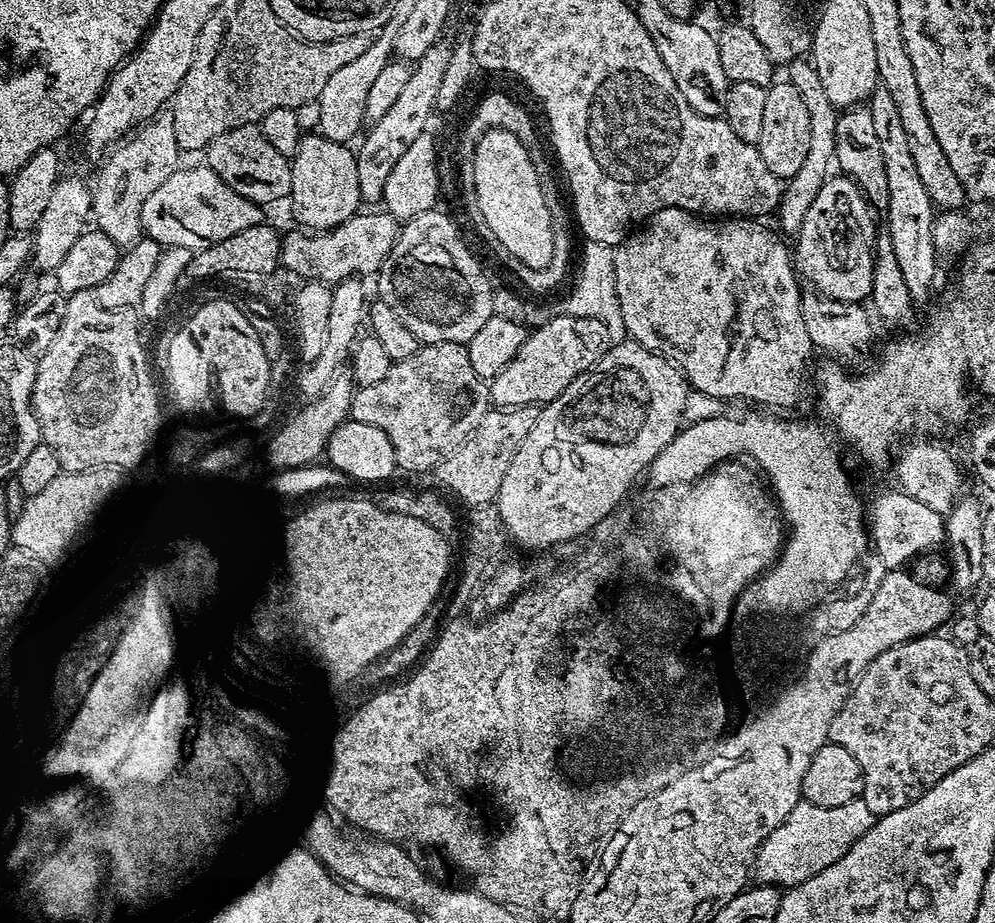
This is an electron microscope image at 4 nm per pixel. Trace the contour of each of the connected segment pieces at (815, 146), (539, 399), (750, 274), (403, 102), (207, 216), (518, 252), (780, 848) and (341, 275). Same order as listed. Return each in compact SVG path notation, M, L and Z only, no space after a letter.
M801 58L793 60L787 65L787 83L802 94L802 102L806 110L810 110L810 150L798 169L798 174L794 174L783 185L780 194L780 206L778 217L780 216L779 231L784 234L795 234L800 231L802 222L806 218L806 210L810 210L814 198L818 198L818 190L827 182L830 173L834 168L836 158L836 117L838 110L830 102L826 89L822 86L822 78L818 78L818 70L812 65L811 59Z
M583 314L556 316L541 328L532 328L522 344L522 350L509 362L506 370L490 382L490 400L501 409L543 406L574 382L586 370L593 368L613 343L608 328L598 318Z
M663 208L652 215L639 230L633 231L623 244L614 248L614 270L616 271L616 297L622 310L628 336L659 356L665 356L684 373L685 380L695 391L710 394L719 400L753 400L756 404L769 404L769 409L792 408L808 392L808 363L812 360L814 345L802 322L801 281L794 267L794 256L784 245L785 237L770 229L756 218L705 218L695 212L681 208Z
M444 38L437 40L434 46L430 46L430 50L426 50L421 60L415 61L410 79L407 80L399 98L394 101L394 106L390 106L390 110L386 110L386 114L382 114L382 118L372 124L359 141L360 148L358 147L356 152L358 190L365 205L375 205L372 204L375 200L376 203L383 201L386 180L393 173L398 158L406 154L410 142L414 142L418 134L426 131L429 127L428 119L431 118L432 112L437 111L438 86L442 86L442 77L446 74L446 66L450 63L452 53L452 44L446 41Z
M207 166L176 169L150 198L146 198L146 206L142 210L144 236L151 243L159 244L165 249L170 247L188 247L193 250L209 248L211 244L226 242L233 234L242 234L242 230L250 230L250 226L261 223L261 205L250 202L238 194L238 190L230 190L218 174Z
M493 128L475 142L476 154L471 155L470 161L474 168L474 186L478 196L479 209L482 210L486 223L494 230L495 236L519 258L526 266L546 267L554 255L554 230L551 226L550 212L546 199L539 184L538 164L532 161L532 156L525 144L515 136L501 128Z
M862 798L854 802L846 802L846 806L814 806L809 800L801 799L800 804L794 806L794 810L790 810L790 814L786 814L786 822L782 822L782 826L778 826L778 830L771 832L756 852L755 879L757 876L760 879L757 881L761 885L775 886L780 890L787 890L794 887L795 884L806 882L810 878L814 878L814 874L822 874L822 870L826 870L826 866L834 866L834 862L838 862L838 858L842 858L846 854L846 850L850 850L850 846L854 846L854 842L858 842L858 838L862 838L862 834L866 834L866 830L870 830L873 822L872 811Z
M376 210L361 211L336 228L288 233L285 231L280 242L281 265L285 269L288 267L296 276L304 276L300 278L305 281L318 280L329 286L359 276L368 278L371 272L372 275L379 273L384 259L394 250L402 224L387 210L372 211Z

